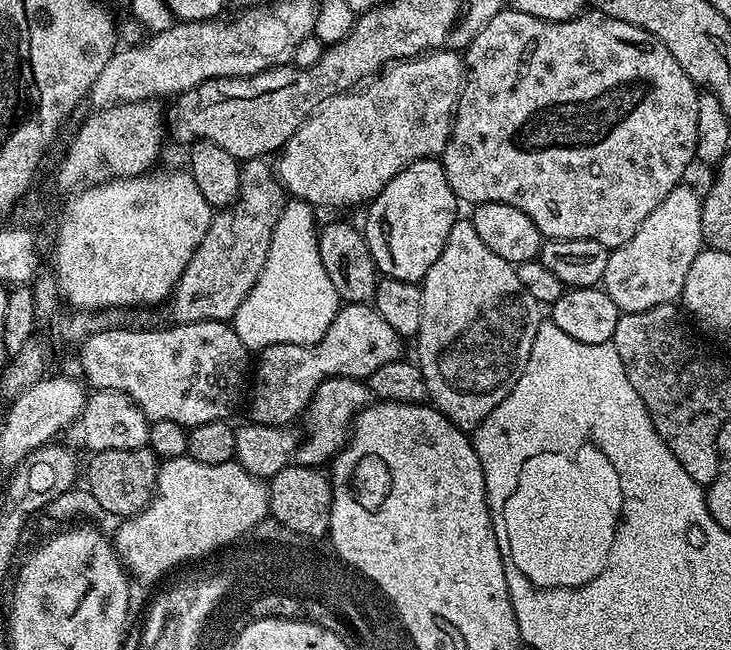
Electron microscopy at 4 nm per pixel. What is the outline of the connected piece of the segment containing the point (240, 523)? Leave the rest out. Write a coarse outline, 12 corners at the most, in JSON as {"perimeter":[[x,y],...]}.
{"perimeter":[[235,459],[165,460],[116,555],[156,580],[266,514]]}

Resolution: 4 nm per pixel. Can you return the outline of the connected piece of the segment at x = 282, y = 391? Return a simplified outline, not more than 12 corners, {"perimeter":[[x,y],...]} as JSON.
{"perimeter":[[345,303],[318,343],[257,353],[247,417],[287,427],[324,380],[401,359],[373,305]]}

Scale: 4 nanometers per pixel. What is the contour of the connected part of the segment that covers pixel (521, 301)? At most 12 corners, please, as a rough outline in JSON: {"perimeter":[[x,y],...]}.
{"perimeter":[[457,218],[415,363],[471,433],[514,390],[542,305]]}

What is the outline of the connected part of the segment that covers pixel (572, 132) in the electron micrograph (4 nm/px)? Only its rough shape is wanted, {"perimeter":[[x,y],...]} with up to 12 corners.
{"perimeter":[[595,10],[463,49],[457,201],[622,247],[696,160],[698,85]]}

